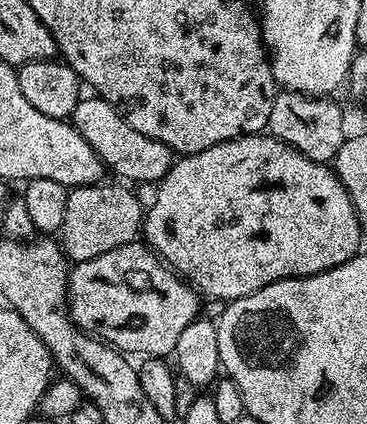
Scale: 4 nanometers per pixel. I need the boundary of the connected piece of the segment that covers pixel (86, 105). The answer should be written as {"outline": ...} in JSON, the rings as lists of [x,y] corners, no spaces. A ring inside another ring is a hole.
{"outline":[[[95,94],[89,97],[89,100],[88,97],[81,98],[78,106],[74,106],[70,123],[78,130],[78,134],[82,134],[82,138],[86,138],[86,142],[90,142],[94,154],[98,154],[105,169],[124,182],[137,180],[140,184],[155,185],[163,180],[174,163],[172,149],[154,138],[146,138],[146,134],[138,134],[138,130],[134,130],[130,122],[124,120],[120,109],[113,104],[107,104]]]}

